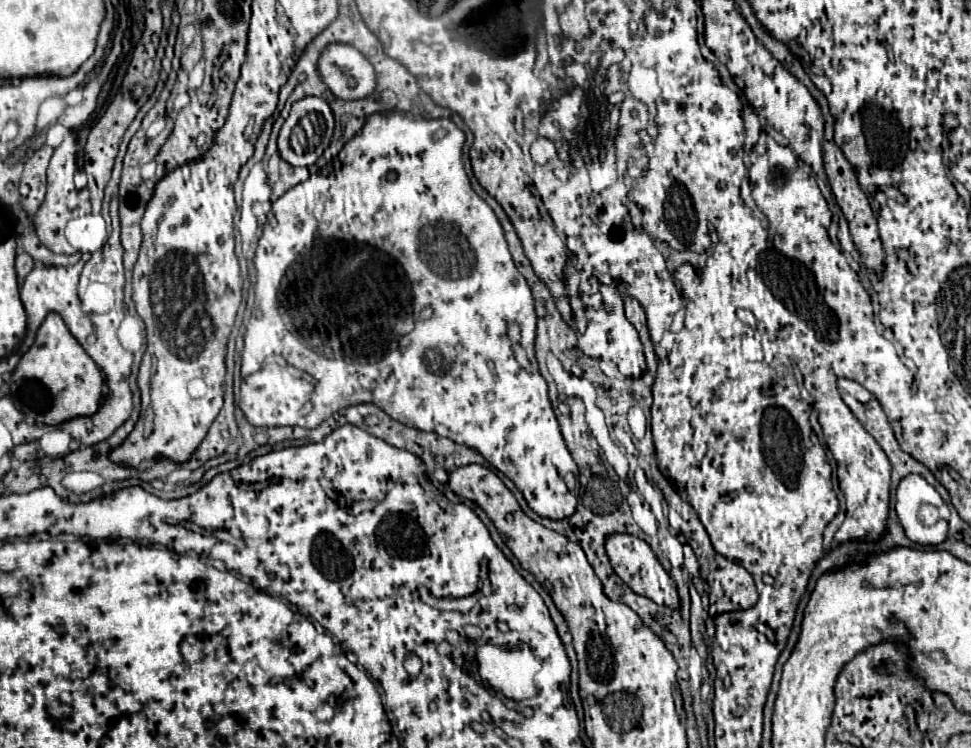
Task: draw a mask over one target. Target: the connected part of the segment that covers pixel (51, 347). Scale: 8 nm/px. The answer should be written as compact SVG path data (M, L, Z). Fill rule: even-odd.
M49 313L33 347L21 357L11 377L11 401L37 425L61 425L75 417L91 417L103 399L103 373L83 351L57 313Z

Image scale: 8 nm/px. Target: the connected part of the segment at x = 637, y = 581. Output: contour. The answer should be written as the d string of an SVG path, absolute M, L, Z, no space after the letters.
M611 533L605 539L605 551L607 551L607 557L611 561L613 571L623 579L623 583L633 593L643 595L643 597L655 601L657 605L665 605L669 609L679 607L679 593L677 593L675 581L663 569L663 565L659 563L659 559L655 557L655 553L647 545L647 541L643 541L643 539L635 537L635 535L629 535L629 533Z

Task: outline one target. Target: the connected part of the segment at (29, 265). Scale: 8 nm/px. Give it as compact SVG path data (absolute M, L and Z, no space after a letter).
M21 253L21 255L17 255L17 263L15 263L15 269L17 269L17 277L19 277L19 281L23 281L29 273L31 273L31 269L33 269L35 265L33 265L33 259L31 259L31 255L27 255L27 253Z

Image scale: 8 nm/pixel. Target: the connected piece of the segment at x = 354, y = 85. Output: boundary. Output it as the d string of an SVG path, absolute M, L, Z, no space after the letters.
M351 45L327 47L319 59L319 73L333 95L343 101L365 99L377 89L373 65Z

